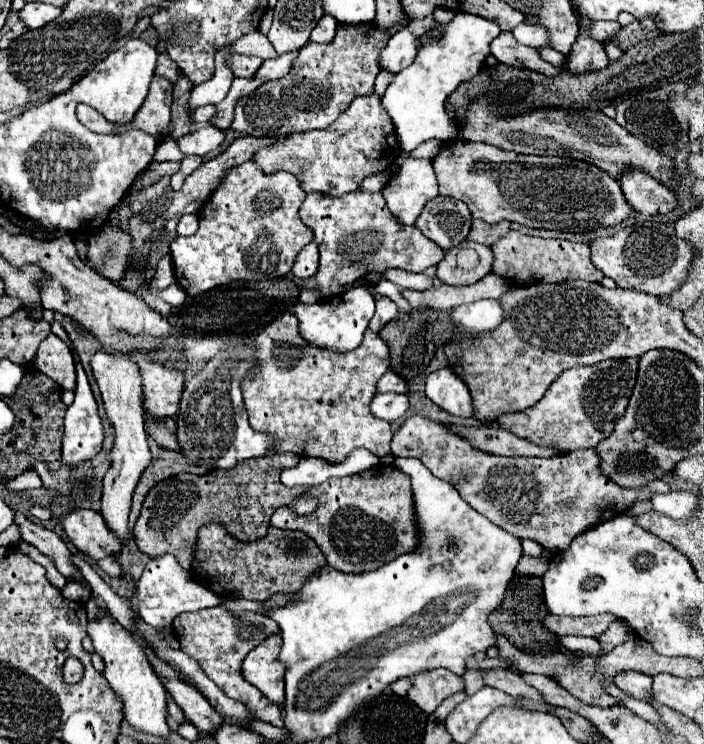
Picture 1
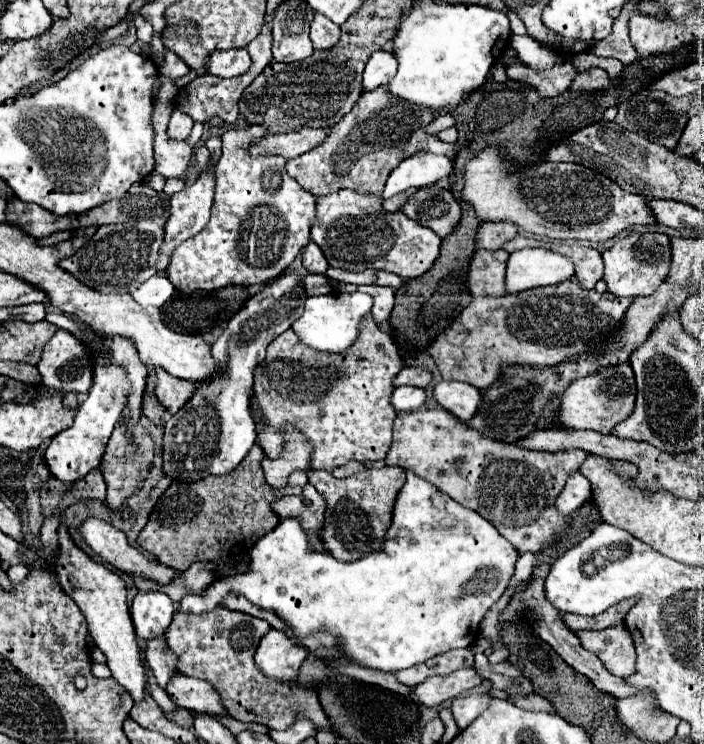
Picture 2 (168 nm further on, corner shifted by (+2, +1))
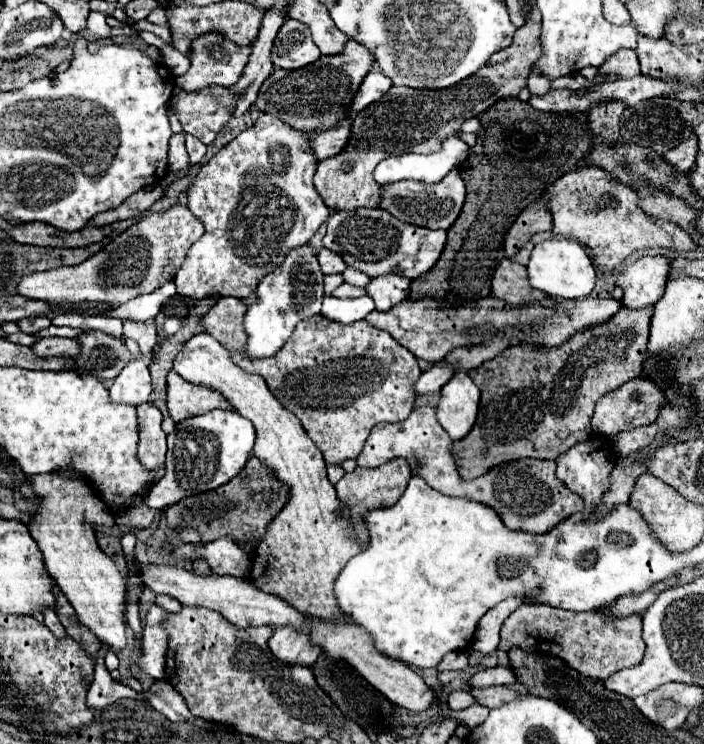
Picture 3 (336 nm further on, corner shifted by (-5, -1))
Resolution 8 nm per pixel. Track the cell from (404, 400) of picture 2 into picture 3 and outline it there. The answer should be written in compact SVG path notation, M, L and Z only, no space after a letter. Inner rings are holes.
M437 362L433 368L425 370L421 378L415 382L415 394L425 396L431 392L439 392L445 386L445 382L449 382L451 376L453 376L453 370L445 366L445 362Z

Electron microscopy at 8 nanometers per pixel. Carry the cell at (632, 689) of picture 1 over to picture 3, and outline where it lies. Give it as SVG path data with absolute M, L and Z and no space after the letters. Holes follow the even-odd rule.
M523 602L503 622L499 650L507 652L513 646L521 646L523 650L533 650L533 638L539 650L551 652L569 662L569 666L575 666L577 672L583 672L589 678L599 678L599 680L609 678L617 670L641 664L645 652L645 642L641 636L641 616L609 618L605 610L577 614L569 610L551 608L545 604Z

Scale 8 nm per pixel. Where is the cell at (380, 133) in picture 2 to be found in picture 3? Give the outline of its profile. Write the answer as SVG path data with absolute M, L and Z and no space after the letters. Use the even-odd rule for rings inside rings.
M533 6L529 20L521 26L513 38L513 44L489 58L489 62L457 86L449 90L413 90L405 86L393 86L381 100L369 104L361 110L351 124L351 136L341 154L321 160L313 178L317 194L333 210L355 210L355 208L379 208L381 186L373 178L375 166L389 158L393 152L417 152L429 154L437 152L443 146L443 140L459 132L461 124L467 118L479 116L487 110L497 98L517 96L519 90L527 84L531 66L543 56L541 48L541 14Z

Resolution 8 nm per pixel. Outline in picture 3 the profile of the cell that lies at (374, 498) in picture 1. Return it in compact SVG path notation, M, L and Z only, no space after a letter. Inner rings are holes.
M397 458L397 460L389 460L387 464L379 466L379 468L355 468L353 472L347 472L337 484L335 484L335 490L337 490L337 496L341 500L341 504L345 504L345 508L349 510L351 514L351 524L353 524L353 536L357 542L363 542L363 544L369 544L369 532L367 532L367 524L365 524L365 516L371 512L371 510L379 510L379 508L389 508L393 506L403 490L407 488L407 482L411 478L411 470L407 466L407 462L403 458Z

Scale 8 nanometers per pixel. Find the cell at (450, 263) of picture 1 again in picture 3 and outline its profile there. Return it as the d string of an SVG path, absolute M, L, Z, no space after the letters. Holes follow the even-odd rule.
M503 258L501 264L495 268L495 274L491 280L491 294L509 304L525 304L547 296L547 294L541 294L539 290L533 290L529 286L525 266L509 258Z

